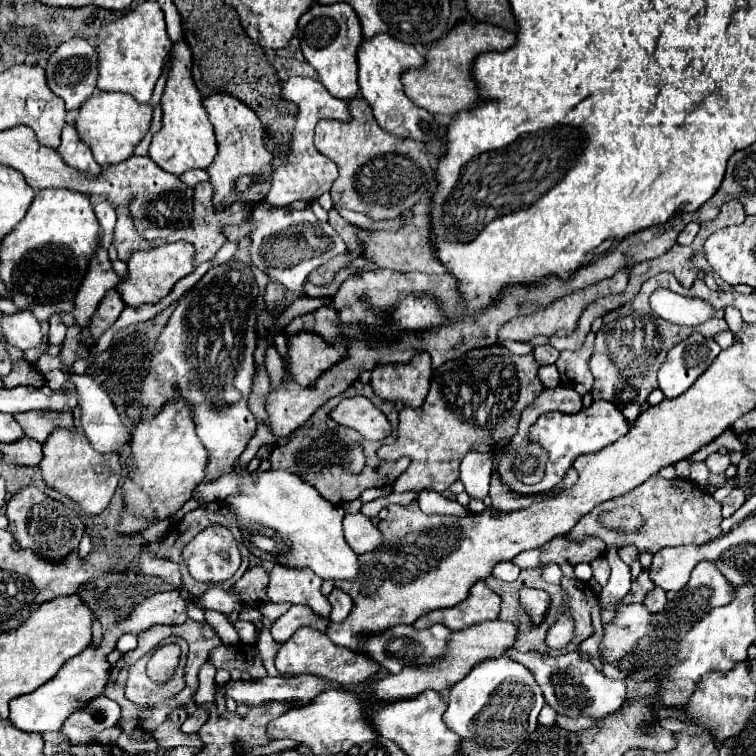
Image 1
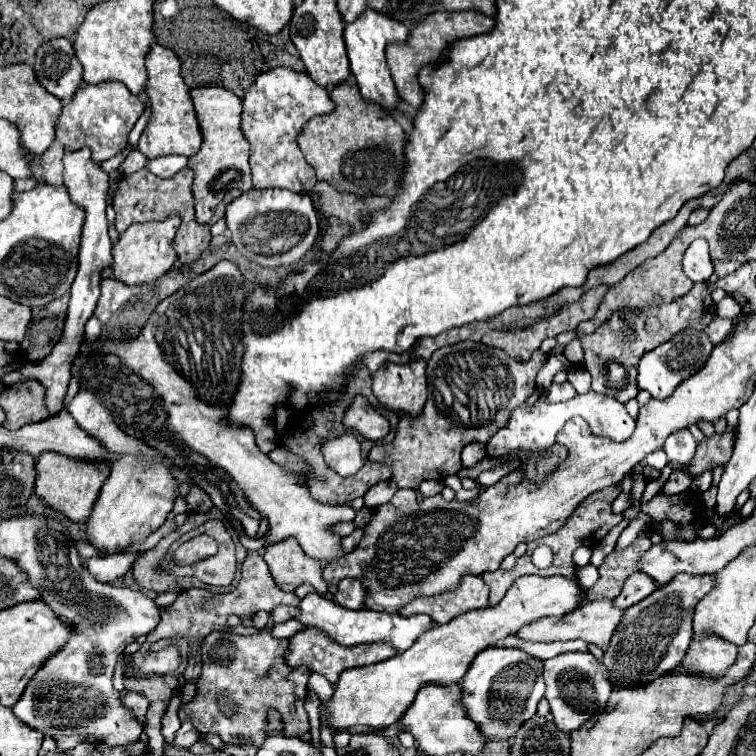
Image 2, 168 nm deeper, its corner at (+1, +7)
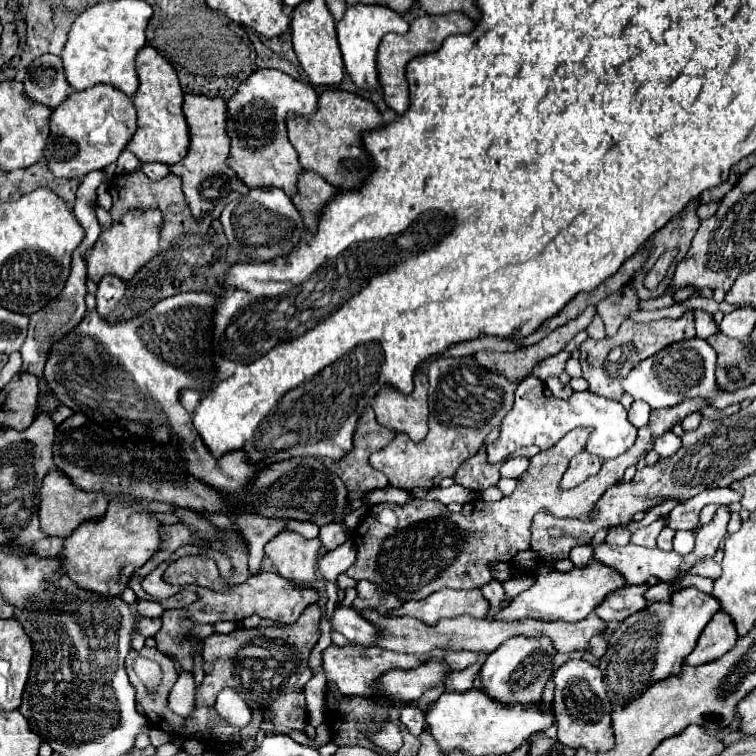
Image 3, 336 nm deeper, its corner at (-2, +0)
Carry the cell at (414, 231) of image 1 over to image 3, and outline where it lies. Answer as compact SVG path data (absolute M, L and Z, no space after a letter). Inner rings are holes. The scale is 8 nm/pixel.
M303 171L303 173L299 173L297 193L291 197L291 201L299 209L305 225L311 231L315 231L323 205L333 197L335 197L335 187L331 187L327 181L323 181L317 173Z

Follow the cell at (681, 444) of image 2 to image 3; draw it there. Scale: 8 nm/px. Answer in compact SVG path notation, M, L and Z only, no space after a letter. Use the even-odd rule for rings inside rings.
M667 431L667 433L663 433L661 437L657 437L657 439L655 439L653 449L655 449L655 453L657 453L659 457L673 455L673 453L679 449L679 437L677 437L675 433Z

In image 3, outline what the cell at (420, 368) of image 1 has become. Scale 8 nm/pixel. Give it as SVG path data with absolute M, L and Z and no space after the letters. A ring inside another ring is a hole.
M415 375L415 391L403 395L391 387L383 387L373 399L373 411L377 423L395 431L405 433L411 441L419 443L427 435L427 375Z

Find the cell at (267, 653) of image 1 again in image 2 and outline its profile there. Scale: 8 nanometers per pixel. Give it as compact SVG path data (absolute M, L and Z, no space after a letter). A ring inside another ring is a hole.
M316 694L307 695L304 702L304 707L308 713L310 723L310 733L312 735L311 743L317 749L320 749L323 746L323 743L320 740L320 704L321 701Z

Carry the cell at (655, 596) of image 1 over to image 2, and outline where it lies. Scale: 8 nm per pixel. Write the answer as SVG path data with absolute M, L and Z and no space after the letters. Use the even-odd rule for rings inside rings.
M634 572L632 576L628 576L628 580L624 582L624 588L622 588L622 594L616 598L616 606L620 608L628 608L628 606L634 606L638 604L640 600L644 600L646 596L650 596L654 590L658 588L658 584L642 574L642 572Z

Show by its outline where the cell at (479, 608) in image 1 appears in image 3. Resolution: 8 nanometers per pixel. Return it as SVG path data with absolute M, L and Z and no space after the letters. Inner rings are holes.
M441 589L421 601L407 601L401 607L391 609L389 615L407 615L427 625L435 625L443 617L471 615L483 619L487 613L489 601L481 595L479 589Z

